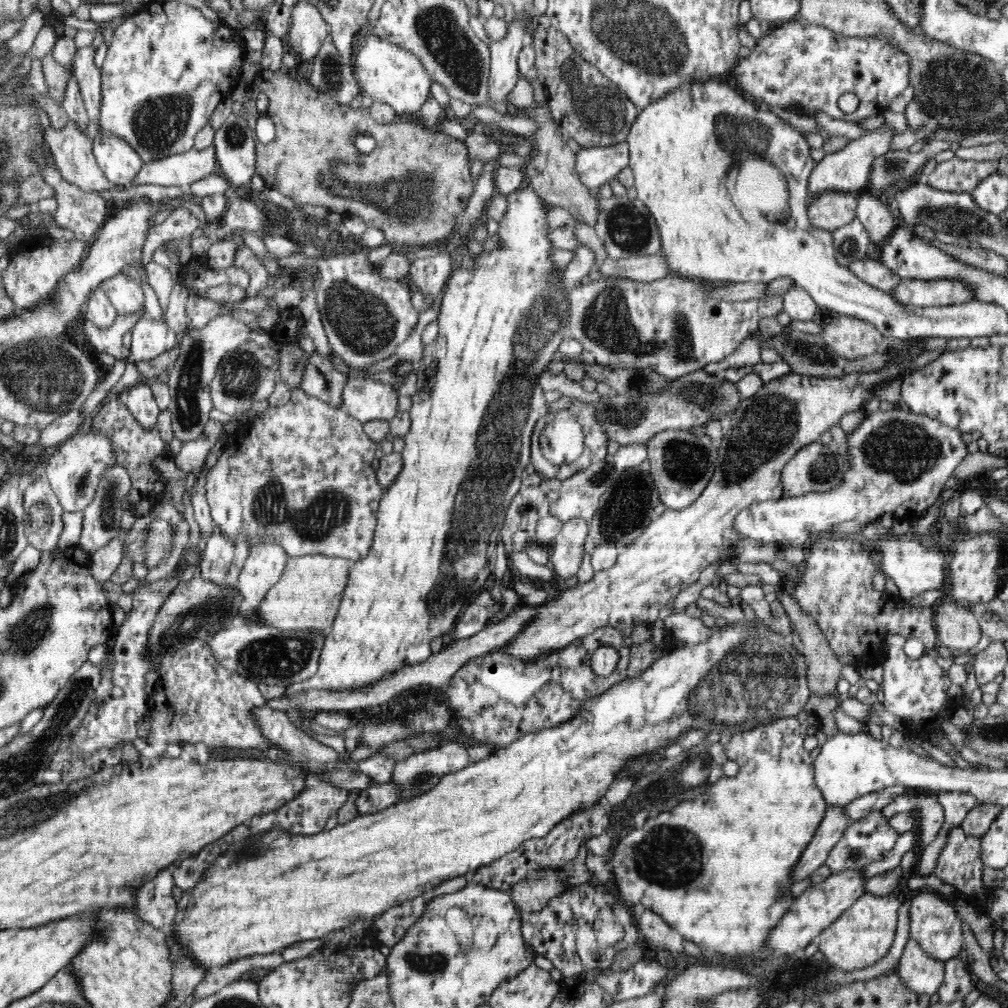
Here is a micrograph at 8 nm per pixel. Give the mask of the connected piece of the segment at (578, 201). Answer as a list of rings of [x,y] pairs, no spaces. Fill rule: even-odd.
[[[546,102],[542,108],[533,108],[534,106],[533,103],[529,112],[529,116],[537,125],[537,130],[530,138],[534,155],[523,167],[529,184],[552,207],[561,206],[568,210],[569,216],[594,227],[598,222],[598,198],[593,197],[590,189],[580,181],[580,175],[574,167],[576,154],[572,152],[567,139],[563,138],[558,124],[553,120],[549,102]]]

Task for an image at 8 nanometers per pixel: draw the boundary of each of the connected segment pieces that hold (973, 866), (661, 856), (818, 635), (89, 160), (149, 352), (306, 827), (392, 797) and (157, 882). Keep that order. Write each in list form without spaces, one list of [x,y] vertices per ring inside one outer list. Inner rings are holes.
[[[954,826],[948,832],[948,840],[944,844],[940,856],[938,856],[938,864],[934,868],[934,873],[944,883],[952,885],[958,892],[964,893],[968,900],[972,901],[972,905],[982,913],[990,912],[992,909],[993,898],[996,892],[987,892],[983,883],[983,862],[980,858],[981,839],[975,836],[968,836],[961,826]]]
[[[804,710],[798,716],[788,716],[788,718],[778,718],[768,724],[756,725],[754,728],[744,732],[733,734],[731,740],[724,745],[724,751],[728,755],[728,760],[734,760],[739,766],[736,776],[720,777],[714,784],[711,784],[701,795],[687,800],[684,804],[676,805],[666,812],[660,812],[656,817],[649,817],[641,829],[634,829],[629,835],[617,840],[612,846],[612,852],[608,857],[608,869],[610,869],[610,883],[616,888],[617,898],[624,900],[630,906],[642,904],[646,909],[653,910],[670,927],[678,932],[682,939],[690,940],[694,944],[702,944],[710,951],[718,952],[726,958],[732,960],[756,960],[756,952],[767,951],[767,939],[773,928],[783,920],[787,909],[792,907],[795,898],[790,891],[792,888],[792,868],[800,860],[804,848],[812,840],[820,822],[825,816],[828,803],[822,796],[822,791],[815,783],[815,760],[824,743],[826,734],[822,731],[822,721],[816,716],[806,713]],[[808,736],[816,736],[818,745],[811,751],[804,748],[804,740]]]
[[[780,588],[776,598],[785,608],[786,616],[791,620],[793,628],[795,628],[795,632],[798,633],[801,640],[802,652],[807,664],[807,683],[811,694],[836,696],[836,683],[841,676],[841,664],[836,653],[830,648],[826,635],[822,633],[822,629],[818,627],[818,623],[816,623],[814,617],[808,615],[787,590]]]
[[[69,119],[66,126],[59,131],[54,130],[51,126],[45,128],[40,125],[40,127],[43,130],[43,139],[53,154],[54,162],[68,183],[76,184],[82,190],[96,192],[116,187],[104,176],[102,169],[98,166],[93,155],[93,140],[86,133],[80,131],[72,119]]]
[[[142,317],[131,328],[130,361],[146,362],[178,345],[176,334],[166,322]]]
[[[310,775],[302,792],[290,802],[276,809],[272,822],[281,829],[303,835],[318,834],[324,831],[330,814],[340,810],[348,791],[338,788],[324,779]]]
[[[384,783],[362,790],[355,800],[355,805],[360,815],[374,814],[398,803],[398,796],[400,785]]]
[[[168,867],[162,869],[152,880],[135,888],[136,914],[142,921],[159,929],[167,936],[178,912],[172,897],[173,874]]]

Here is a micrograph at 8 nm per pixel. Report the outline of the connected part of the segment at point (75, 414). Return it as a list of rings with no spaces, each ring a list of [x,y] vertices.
[[[82,409],[71,410],[55,418],[50,426],[41,430],[39,445],[44,448],[53,447],[56,444],[68,441],[77,434],[83,420]]]

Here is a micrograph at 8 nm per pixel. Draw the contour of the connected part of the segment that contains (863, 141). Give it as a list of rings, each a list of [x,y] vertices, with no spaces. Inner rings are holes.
[[[883,124],[882,127],[868,131],[857,139],[848,140],[842,150],[825,155],[822,160],[815,163],[815,167],[811,170],[808,181],[810,199],[828,191],[856,194],[860,188],[867,187],[873,160],[889,151],[890,143],[895,133],[896,130]]]

